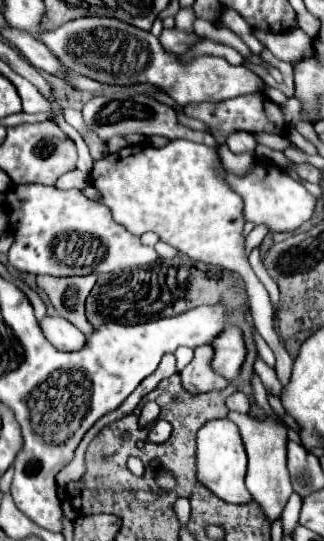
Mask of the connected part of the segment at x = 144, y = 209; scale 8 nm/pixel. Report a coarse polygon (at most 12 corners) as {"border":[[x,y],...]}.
{"border":[[126,146],[94,202],[134,236],[238,272],[286,386],[292,358],[244,254],[242,198],[216,148]]}

